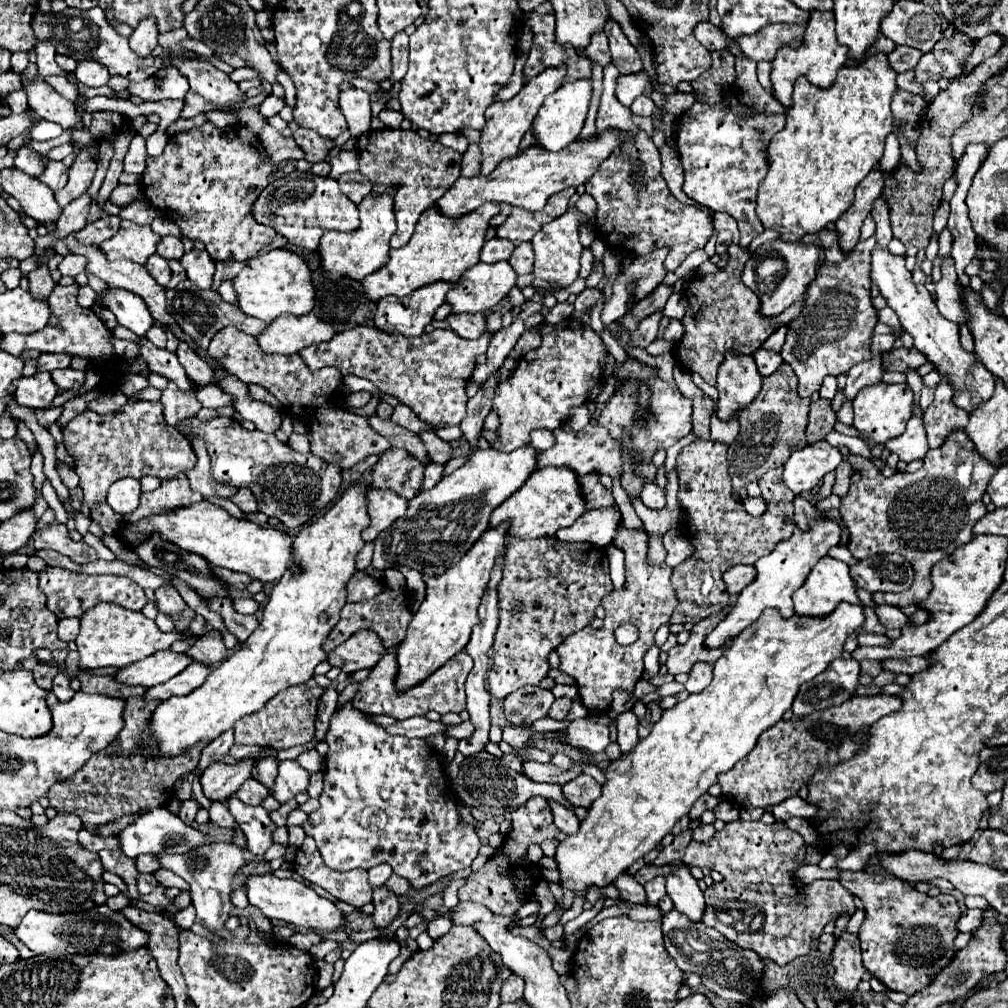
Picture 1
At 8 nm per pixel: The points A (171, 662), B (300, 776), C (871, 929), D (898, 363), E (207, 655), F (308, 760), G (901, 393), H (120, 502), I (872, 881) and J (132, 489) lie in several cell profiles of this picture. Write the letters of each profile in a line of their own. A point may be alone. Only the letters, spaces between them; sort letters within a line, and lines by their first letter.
A
B
C I
D
E
F
G
H J

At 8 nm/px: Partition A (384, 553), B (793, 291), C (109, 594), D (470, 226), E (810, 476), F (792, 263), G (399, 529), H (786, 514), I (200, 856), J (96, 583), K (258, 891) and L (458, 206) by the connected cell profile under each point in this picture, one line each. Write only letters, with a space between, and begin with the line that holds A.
A G
B F
C J
D
E
H
I
K
L

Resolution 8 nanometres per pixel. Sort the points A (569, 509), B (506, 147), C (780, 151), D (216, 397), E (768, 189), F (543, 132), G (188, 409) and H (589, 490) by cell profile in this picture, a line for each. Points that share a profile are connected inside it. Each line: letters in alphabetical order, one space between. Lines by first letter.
A
B
C E
D
F
G
H

